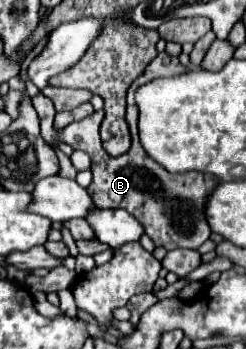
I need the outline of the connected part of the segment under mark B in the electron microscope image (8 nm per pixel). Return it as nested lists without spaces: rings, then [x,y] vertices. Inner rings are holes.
[[[157,53],[157,57],[147,65],[145,73],[141,77],[137,77],[131,87],[127,89],[127,125],[131,129],[131,149],[125,155],[119,157],[111,157],[103,145],[101,145],[101,137],[99,137],[99,125],[103,119],[103,111],[97,111],[85,119],[81,119],[81,123],[71,123],[65,129],[55,129],[53,127],[53,102],[49,97],[45,97],[41,91],[33,97],[33,105],[35,111],[39,113],[39,121],[41,121],[41,137],[45,139],[45,143],[67,143],[73,149],[81,149],[91,157],[91,173],[93,173],[93,181],[87,187],[87,193],[91,195],[93,203],[101,209],[109,209],[109,207],[121,207],[129,213],[191,213],[191,215],[205,215],[205,207],[207,207],[207,199],[209,193],[219,185],[219,179],[213,175],[201,175],[201,173],[183,173],[183,175],[173,175],[169,171],[165,171],[161,165],[157,165],[149,155],[143,153],[139,137],[137,137],[137,105],[135,105],[135,91],[139,85],[155,79],[155,77],[171,77],[177,73],[187,71],[187,67],[183,67],[179,63],[177,57],[163,53]]]

